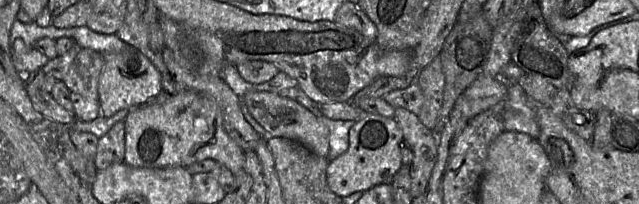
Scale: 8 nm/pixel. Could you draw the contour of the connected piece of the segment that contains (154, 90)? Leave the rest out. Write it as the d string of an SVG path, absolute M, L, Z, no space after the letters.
M130 46L119 53L103 55L105 64L98 83L102 116L111 117L122 109L132 109L156 100L156 97L164 91L160 72L137 48Z

